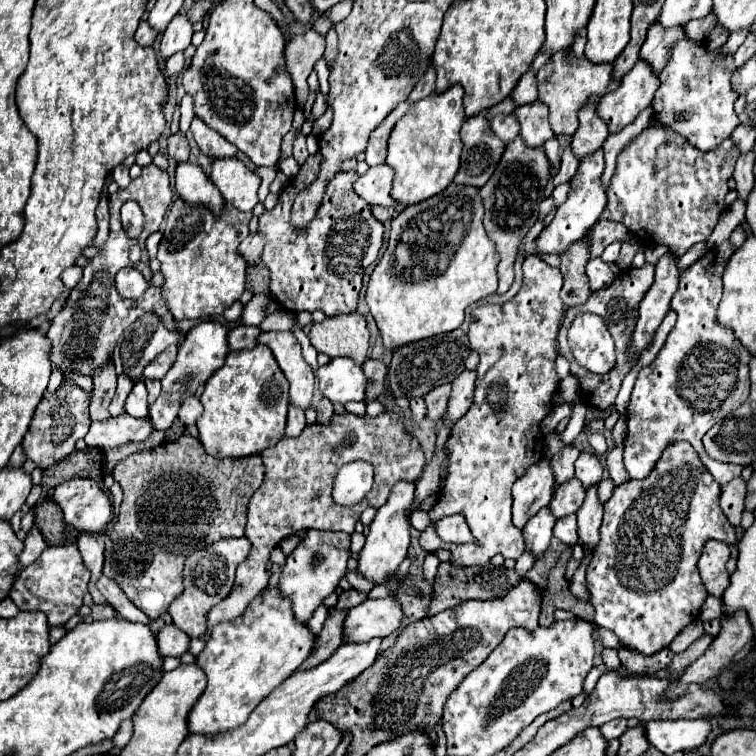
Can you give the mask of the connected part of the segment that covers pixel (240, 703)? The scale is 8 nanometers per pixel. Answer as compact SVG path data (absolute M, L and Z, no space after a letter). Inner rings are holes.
M276 588L268 590L264 598L262 596L254 598L240 618L232 622L222 622L212 630L206 648L200 652L196 660L198 666L204 670L204 674L208 676L208 686L188 714L188 732L202 734L206 738L218 738L220 734L242 726L248 720L250 712L258 706L258 702L266 698L276 686L280 686L310 656L312 648L314 648L314 638L308 632L308 626L298 624L294 620L290 602L282 598Z

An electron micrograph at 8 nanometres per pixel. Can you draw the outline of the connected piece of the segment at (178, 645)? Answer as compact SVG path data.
M172 624L164 626L158 632L156 640L158 640L158 652L162 658L164 656L182 656L188 650L188 642L190 642L190 638L182 630L174 628Z

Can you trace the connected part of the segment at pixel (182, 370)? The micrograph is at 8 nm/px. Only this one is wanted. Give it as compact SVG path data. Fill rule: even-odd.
M214 320L214 322L202 322L188 332L184 344L180 344L180 348L178 348L178 356L176 356L176 362L174 362L172 370L162 378L162 394L150 406L150 412L148 412L156 430L168 430L178 416L178 408L180 408L182 400L196 394L198 386L204 384L218 368L222 368L224 358L230 352L228 340L226 340L230 330L232 330L230 326Z

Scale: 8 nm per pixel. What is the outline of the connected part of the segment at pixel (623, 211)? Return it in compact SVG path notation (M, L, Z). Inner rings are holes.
M666 126L646 128L618 156L612 186L606 192L608 204L606 204L606 210L602 212L602 218L624 224L640 242L646 240L646 244L650 246L656 246L656 244L668 246L670 252L680 258L694 244L706 242L714 226L718 224L722 212L726 212L724 196L728 192L728 178L734 172L738 154L740 152L730 138L724 140L718 148L710 152L702 152L694 148L686 138L678 136Z

